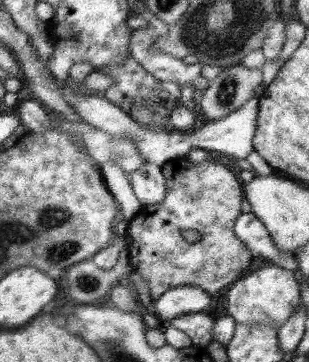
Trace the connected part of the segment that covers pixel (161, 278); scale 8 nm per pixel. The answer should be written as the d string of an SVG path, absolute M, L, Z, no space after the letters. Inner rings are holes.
M187 157L170 160L162 166L162 173L166 180L165 198L157 204L142 205L139 214L128 221L125 239L128 244L126 251L129 264L133 271L147 282L153 302L166 290L189 284L202 288L213 297L219 290L229 288L239 280L254 256L234 233L235 221L242 214L244 180L235 178L235 174L227 170L223 164L213 164L206 160L193 163ZM183 230L197 230L201 234L201 239L193 243L188 242L183 236Z

